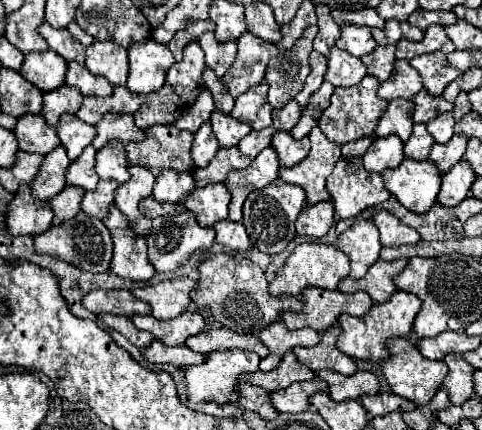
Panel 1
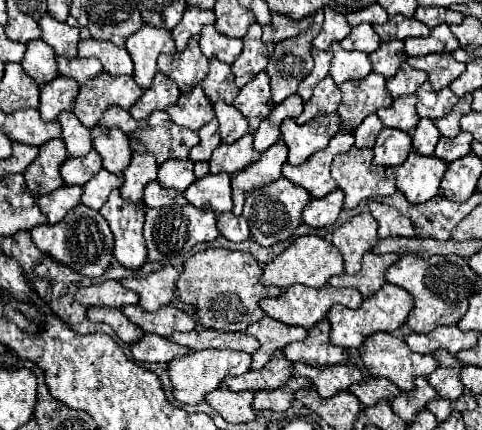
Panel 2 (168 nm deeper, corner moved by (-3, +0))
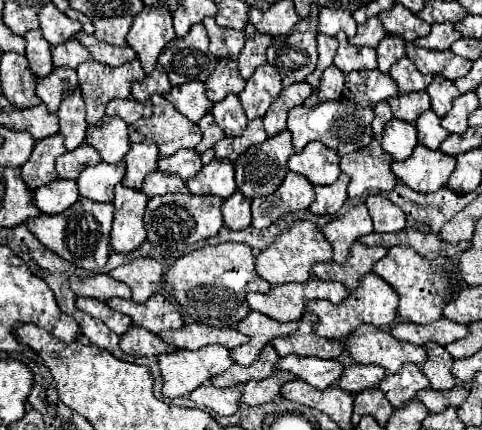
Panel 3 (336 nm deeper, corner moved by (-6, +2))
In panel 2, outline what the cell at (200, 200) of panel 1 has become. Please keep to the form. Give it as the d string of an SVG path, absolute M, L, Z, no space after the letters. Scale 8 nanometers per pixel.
M227 173L217 175L205 175L203 179L197 179L193 185L187 187L183 197L199 209L213 209L217 215L231 211L231 177Z

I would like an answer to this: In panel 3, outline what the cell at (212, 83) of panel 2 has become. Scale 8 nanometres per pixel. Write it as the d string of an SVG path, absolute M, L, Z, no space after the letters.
M220 59L214 73L206 79L206 97L216 103L230 93L240 93L244 87L246 87L246 79L242 79L238 71L238 61Z

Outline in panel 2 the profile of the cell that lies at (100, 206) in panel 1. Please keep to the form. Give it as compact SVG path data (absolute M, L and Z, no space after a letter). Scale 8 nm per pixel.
M101 169L89 183L83 185L83 195L81 195L81 203L91 207L91 209L101 209L103 203L107 201L107 195L113 189L119 189L123 185L123 179L119 175L113 175L105 169Z

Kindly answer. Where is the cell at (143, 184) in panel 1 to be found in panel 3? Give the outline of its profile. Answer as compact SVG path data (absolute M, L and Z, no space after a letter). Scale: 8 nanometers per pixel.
M150 141L142 143L130 143L130 151L124 157L126 163L126 175L122 179L124 187L140 189L144 177L150 171L156 171L156 161L158 161L158 147Z

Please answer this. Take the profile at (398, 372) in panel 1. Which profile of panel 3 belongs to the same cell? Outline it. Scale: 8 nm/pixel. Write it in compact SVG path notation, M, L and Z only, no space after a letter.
M374 325L356 327L346 339L346 351L356 363L380 365L388 373L396 373L402 363L422 365L426 351L418 345L398 341L388 331Z

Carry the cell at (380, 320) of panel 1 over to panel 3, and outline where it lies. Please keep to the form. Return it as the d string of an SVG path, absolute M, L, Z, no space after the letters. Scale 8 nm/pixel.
M368 273L366 277L360 279L358 289L350 291L346 301L340 301L340 303L334 303L334 305L330 301L308 301L306 309L318 317L318 323L314 327L318 335L328 337L328 339L342 339L362 323L370 323L374 327L390 325L396 319L396 305L398 305L396 291L384 279L380 279L378 275Z

